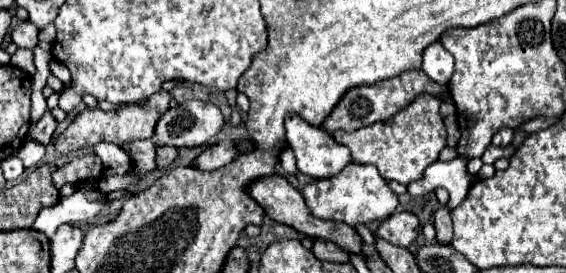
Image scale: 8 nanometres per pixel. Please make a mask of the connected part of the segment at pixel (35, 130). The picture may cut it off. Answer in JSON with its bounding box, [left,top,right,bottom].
[30,113,58,145]

